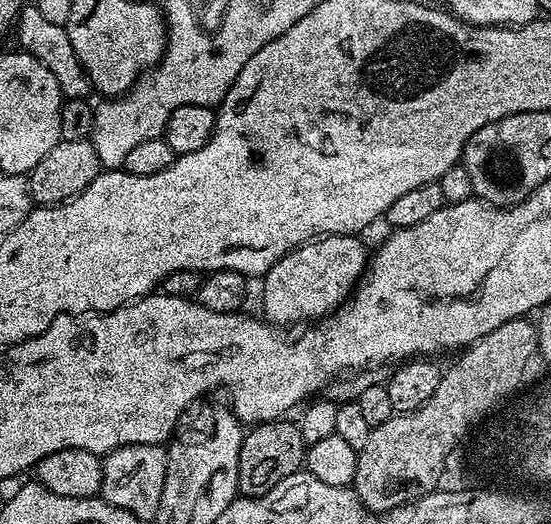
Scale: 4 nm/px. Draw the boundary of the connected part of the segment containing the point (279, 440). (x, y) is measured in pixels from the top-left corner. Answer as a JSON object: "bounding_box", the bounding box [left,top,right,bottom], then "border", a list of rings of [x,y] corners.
{"bounding_box":[238,421,306,497],"border":[[[288,421],[261,422],[253,425],[243,435],[238,460],[239,493],[243,497],[262,496],[266,492],[270,492],[270,488],[282,484],[282,480],[286,480],[286,476],[301,473],[304,466],[306,443],[302,440],[299,425],[295,421]]]}

